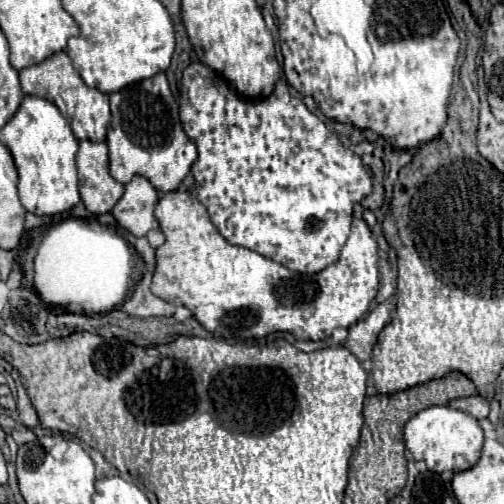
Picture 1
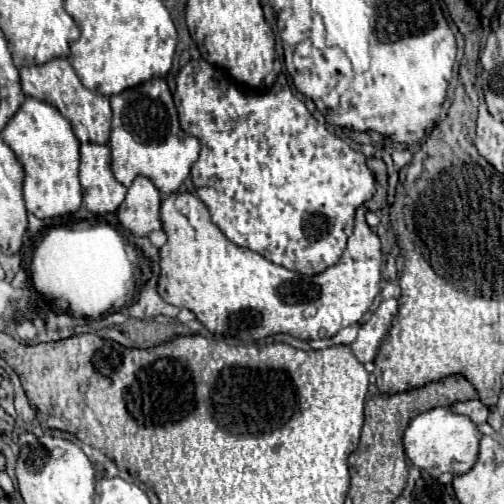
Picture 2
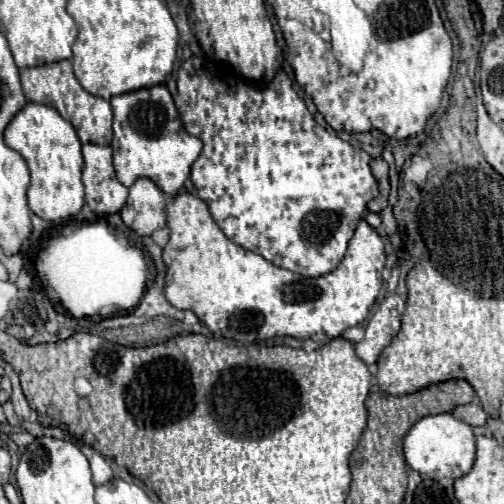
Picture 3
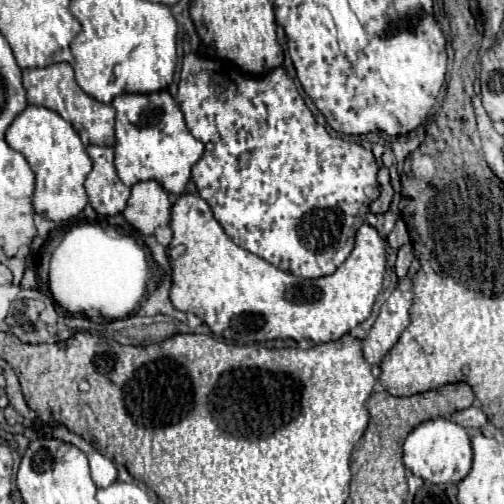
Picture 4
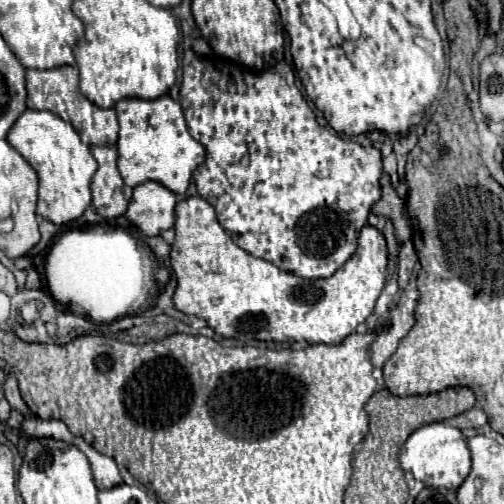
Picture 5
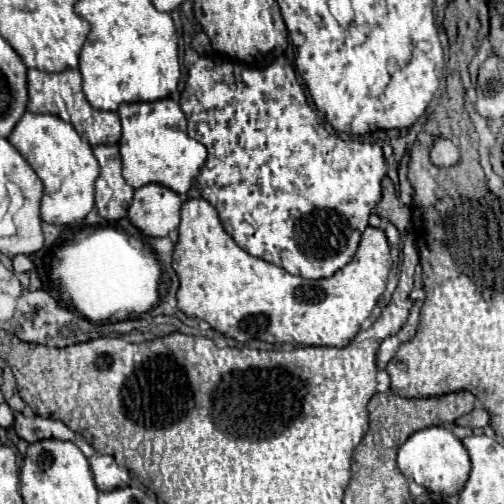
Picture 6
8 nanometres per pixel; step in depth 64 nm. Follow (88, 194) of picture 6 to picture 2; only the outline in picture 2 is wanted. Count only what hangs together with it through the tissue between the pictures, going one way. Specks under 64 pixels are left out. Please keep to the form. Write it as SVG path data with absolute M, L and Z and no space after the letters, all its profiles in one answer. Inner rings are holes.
M26 98L16 116L6 124L6 144L24 166L24 202L30 214L38 218L58 218L80 210L80 142L76 140L70 122L54 106L36 98Z

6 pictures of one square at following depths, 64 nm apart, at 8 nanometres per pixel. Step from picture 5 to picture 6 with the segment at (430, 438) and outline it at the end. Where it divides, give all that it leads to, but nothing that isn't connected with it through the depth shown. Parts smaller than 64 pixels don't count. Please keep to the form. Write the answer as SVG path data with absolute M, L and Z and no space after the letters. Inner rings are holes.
M430 426L414 432L398 450L398 468L402 474L428 492L456 496L462 492L470 476L470 458L462 442L446 426Z

